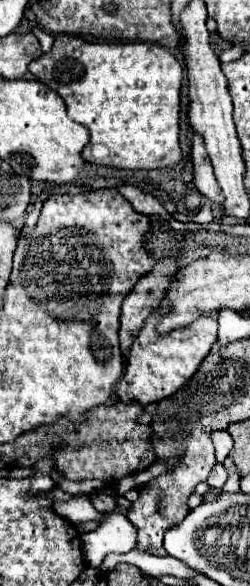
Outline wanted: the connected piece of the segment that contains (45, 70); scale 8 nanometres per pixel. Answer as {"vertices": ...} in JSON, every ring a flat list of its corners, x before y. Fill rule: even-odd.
{"vertices":[[58,35,52,49,34,59,28,71,64,99,72,121,82,123,90,131,90,143,82,151,86,161,118,169,158,169,182,161,178,139,182,65,164,47,154,43,90,43,80,37]]}

